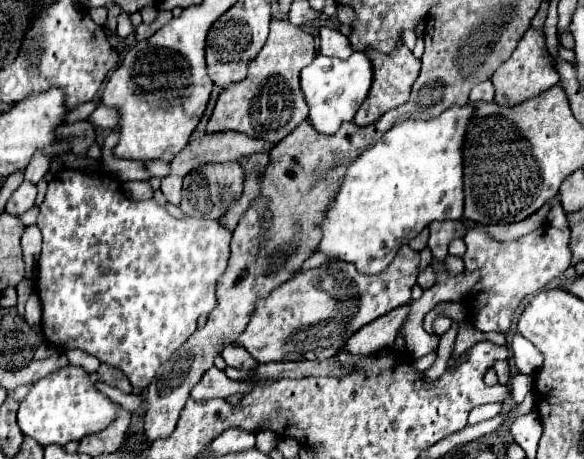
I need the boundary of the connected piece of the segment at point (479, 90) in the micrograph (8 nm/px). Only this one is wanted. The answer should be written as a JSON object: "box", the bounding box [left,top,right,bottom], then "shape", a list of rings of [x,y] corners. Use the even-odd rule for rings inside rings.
{"box":[470,81,494,103],"shape":[[[482,81],[478,85],[474,85],[472,93],[470,93],[470,103],[476,101],[494,101],[494,85],[490,81]]]}

